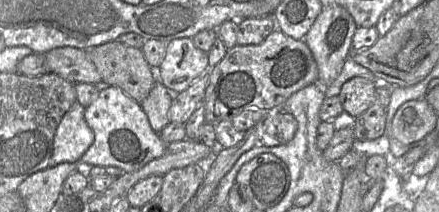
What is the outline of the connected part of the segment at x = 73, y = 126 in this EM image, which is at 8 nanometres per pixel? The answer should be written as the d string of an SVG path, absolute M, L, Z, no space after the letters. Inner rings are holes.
M77 101L60 121L53 140L50 167L78 162L94 141L94 133L84 118L85 107Z

